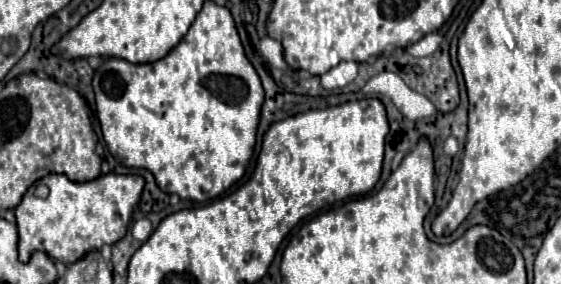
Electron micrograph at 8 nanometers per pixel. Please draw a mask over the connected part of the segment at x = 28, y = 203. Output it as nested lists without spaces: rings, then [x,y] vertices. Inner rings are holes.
[[[48,174],[48,176],[44,176],[42,180],[40,180],[40,184],[36,187],[34,192],[34,186],[24,194],[24,198],[22,198],[22,202],[16,206],[16,226],[18,226],[18,236],[20,236],[20,242],[18,242],[18,250],[20,250],[20,260],[22,262],[28,262],[30,258],[32,258],[32,254],[34,252],[44,252],[44,254],[48,254],[50,258],[54,258],[54,260],[60,260],[60,262],[64,262],[64,264],[74,264],[74,262],[78,262],[78,260],[82,260],[88,252],[94,252],[94,250],[100,250],[104,244],[116,244],[118,240],[122,240],[124,236],[126,236],[126,230],[128,230],[128,224],[130,224],[130,220],[132,220],[132,212],[134,212],[134,208],[138,206],[138,202],[140,202],[140,196],[142,196],[142,190],[144,190],[144,178],[142,176],[132,176],[132,174],[126,174],[126,176],[122,176],[122,174],[102,174],[102,176],[98,176],[96,180],[92,180],[92,182],[82,182],[82,184],[78,184],[78,182],[70,182],[64,174]]]

